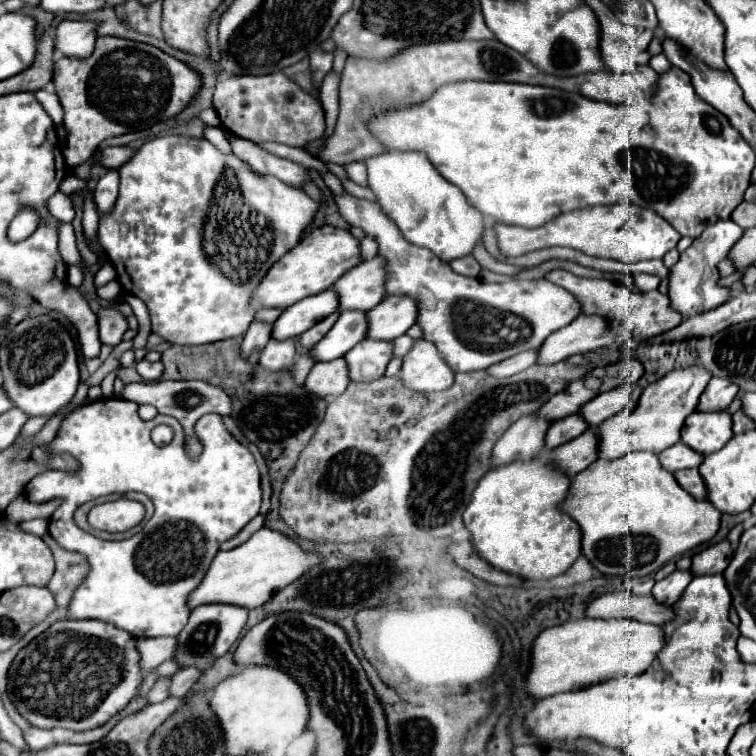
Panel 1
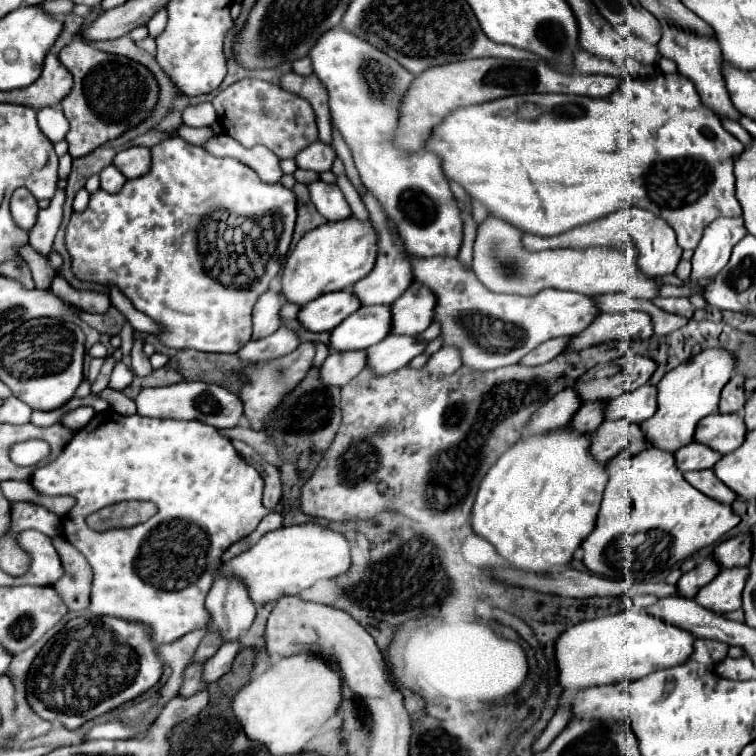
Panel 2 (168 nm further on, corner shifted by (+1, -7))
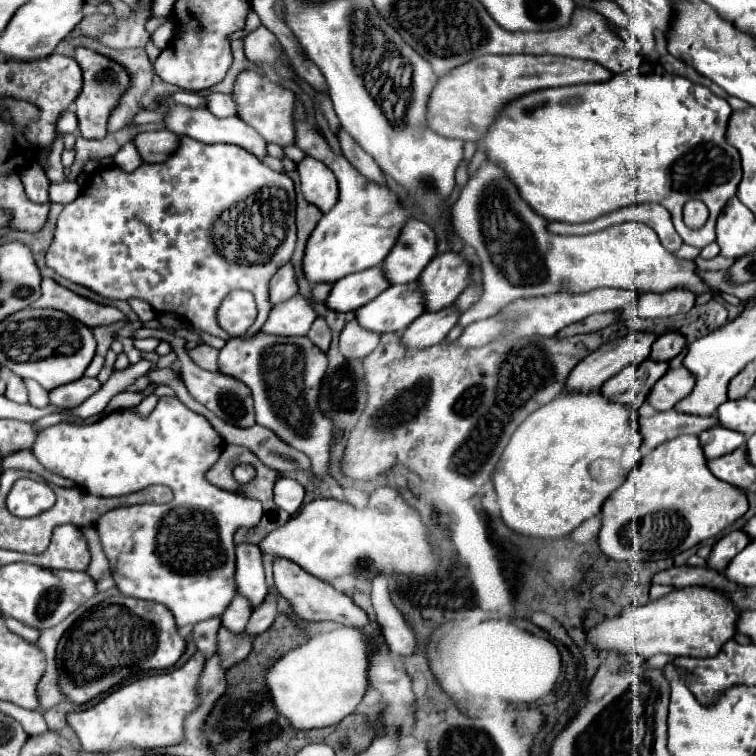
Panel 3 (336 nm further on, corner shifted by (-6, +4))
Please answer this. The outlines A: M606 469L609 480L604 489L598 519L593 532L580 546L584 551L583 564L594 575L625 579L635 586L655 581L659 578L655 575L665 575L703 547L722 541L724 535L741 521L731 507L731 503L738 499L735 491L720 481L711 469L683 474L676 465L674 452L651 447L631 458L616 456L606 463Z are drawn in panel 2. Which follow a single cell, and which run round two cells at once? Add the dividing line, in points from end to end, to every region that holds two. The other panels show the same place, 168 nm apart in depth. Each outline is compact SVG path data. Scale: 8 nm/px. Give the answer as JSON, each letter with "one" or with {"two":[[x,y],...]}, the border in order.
{"A":{"two":[[684,474],[683,476],[698,490],[714,500],[719,500],[730,506]]}}

